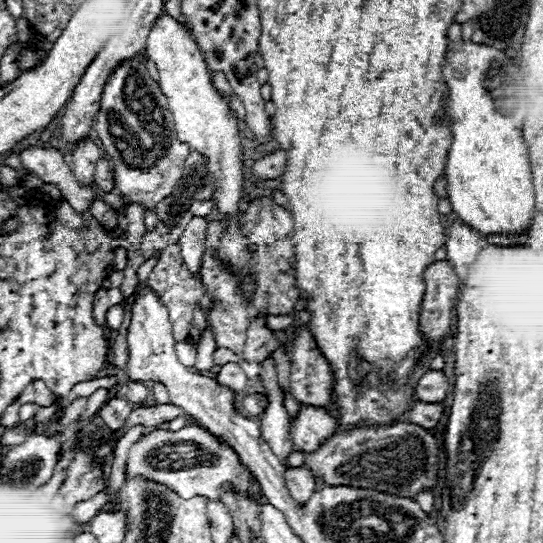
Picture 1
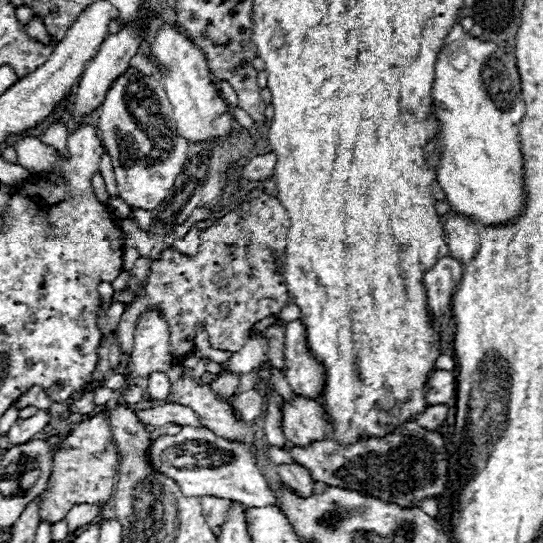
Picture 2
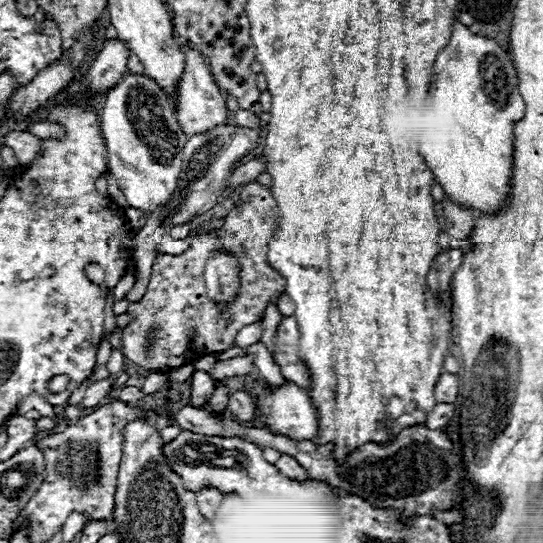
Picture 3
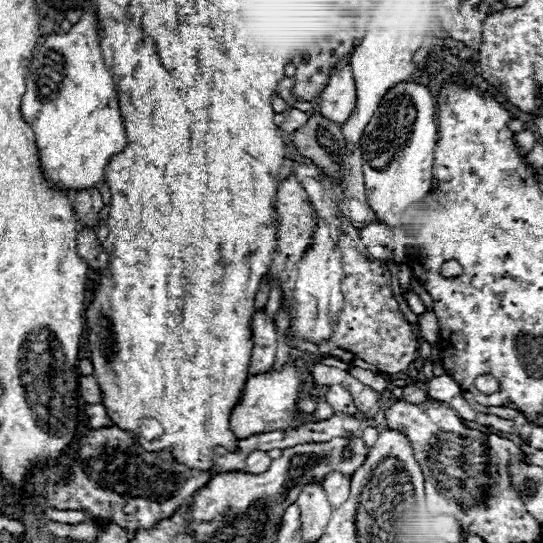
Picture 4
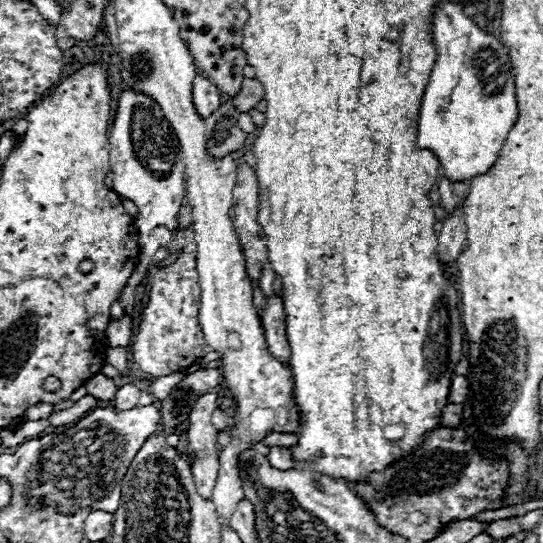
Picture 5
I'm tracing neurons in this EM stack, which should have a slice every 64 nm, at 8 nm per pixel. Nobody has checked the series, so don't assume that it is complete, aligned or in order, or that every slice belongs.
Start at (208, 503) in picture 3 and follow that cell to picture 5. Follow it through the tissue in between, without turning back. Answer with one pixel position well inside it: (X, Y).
(201, 444)

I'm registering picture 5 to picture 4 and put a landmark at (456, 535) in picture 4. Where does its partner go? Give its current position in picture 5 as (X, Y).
(86, 535)

